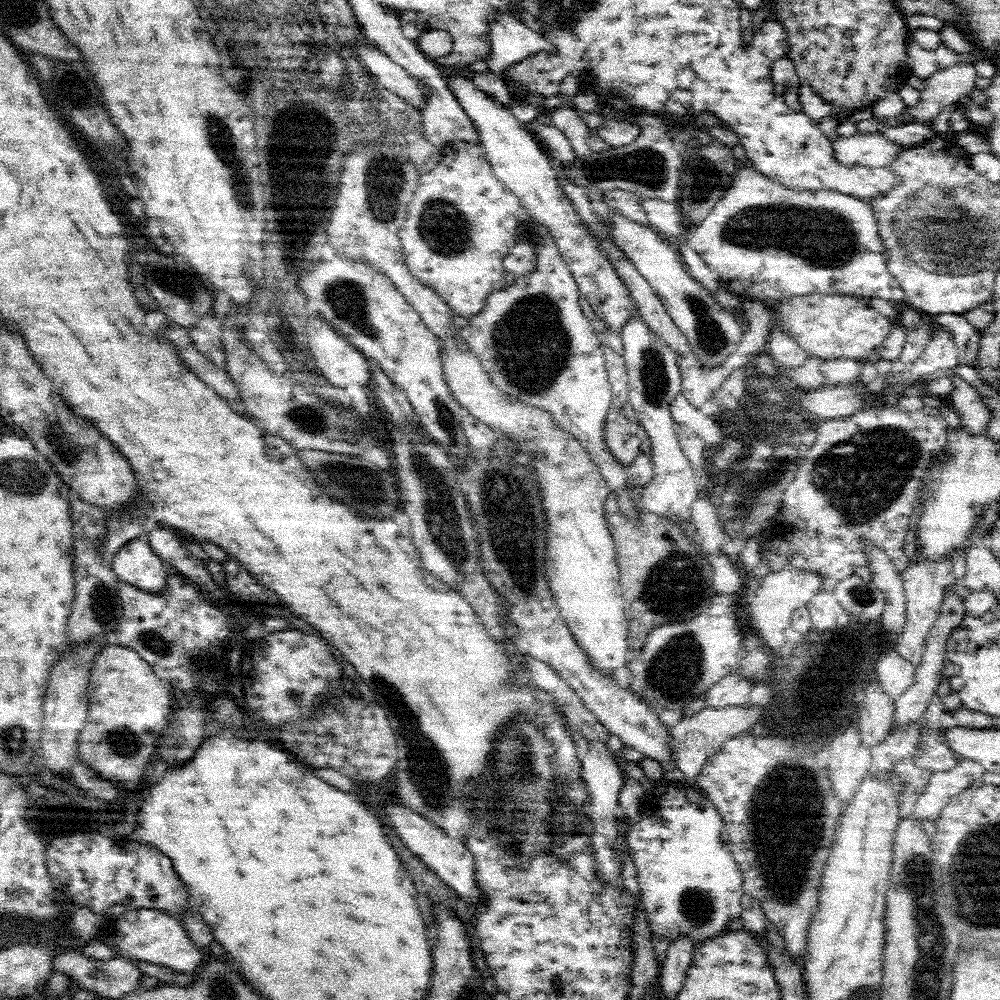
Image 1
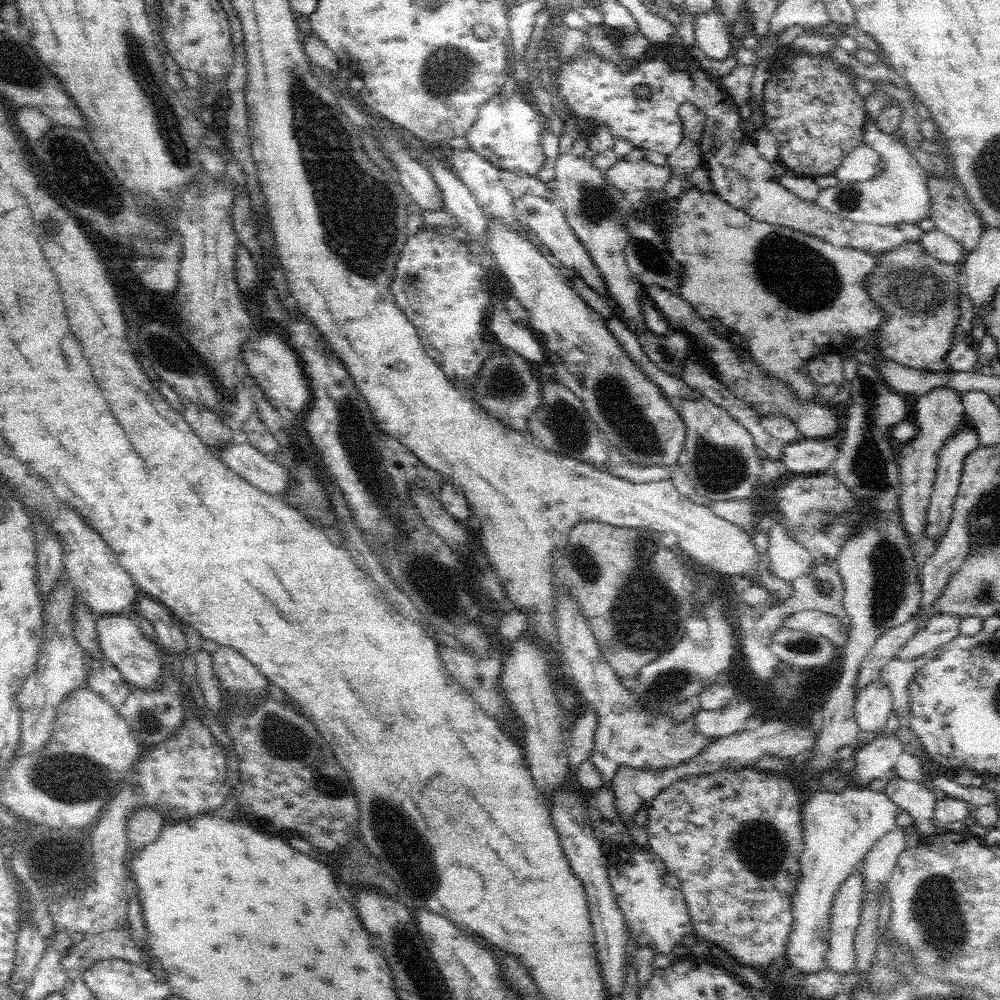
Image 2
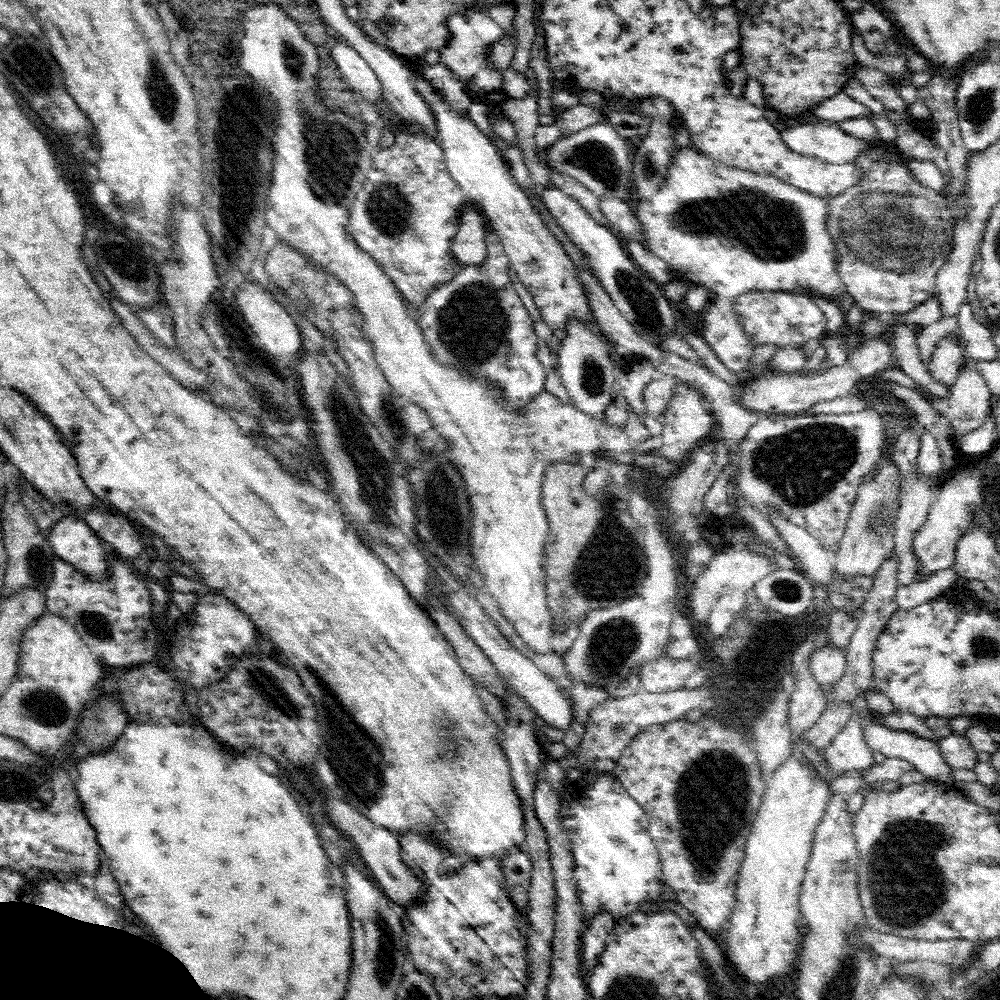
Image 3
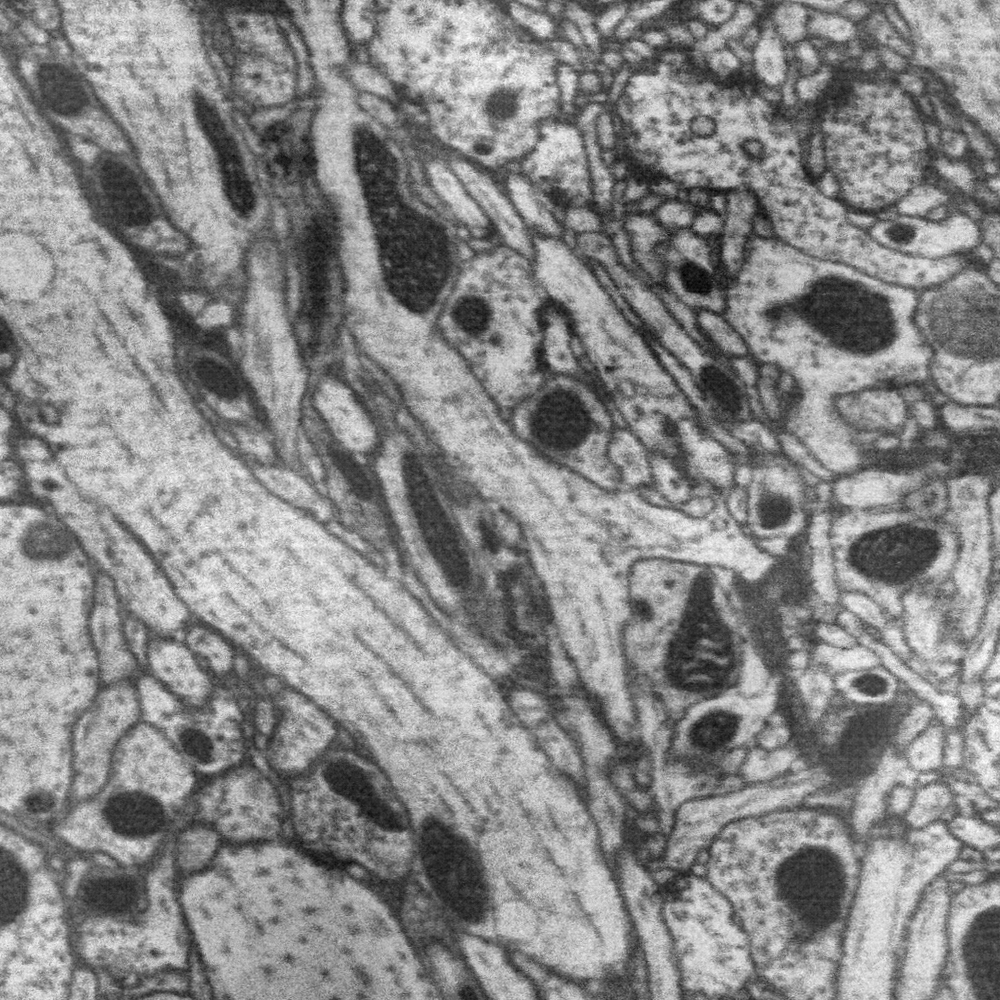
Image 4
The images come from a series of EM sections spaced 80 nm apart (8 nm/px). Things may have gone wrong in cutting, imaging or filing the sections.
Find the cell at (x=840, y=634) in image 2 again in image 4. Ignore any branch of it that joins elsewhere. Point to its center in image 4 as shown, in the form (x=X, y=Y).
(x=860, y=657)

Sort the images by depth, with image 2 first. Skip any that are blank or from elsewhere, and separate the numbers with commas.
2, 4, 3, 1

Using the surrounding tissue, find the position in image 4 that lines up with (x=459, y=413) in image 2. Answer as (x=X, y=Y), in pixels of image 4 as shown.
(x=516, y=449)

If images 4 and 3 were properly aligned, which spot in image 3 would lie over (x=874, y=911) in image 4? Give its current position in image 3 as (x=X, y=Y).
(x=777, y=817)

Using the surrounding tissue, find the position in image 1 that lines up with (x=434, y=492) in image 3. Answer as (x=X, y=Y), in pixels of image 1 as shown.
(x=500, y=511)

